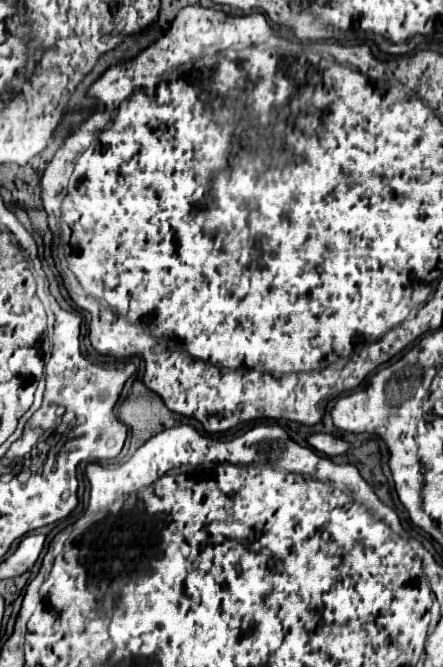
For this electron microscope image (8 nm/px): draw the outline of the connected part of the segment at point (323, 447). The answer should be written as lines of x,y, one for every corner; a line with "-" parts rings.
314,433
308,437
308,445
312,445
316,451
326,453
326,455
340,455
344,453
350,445
330,433

